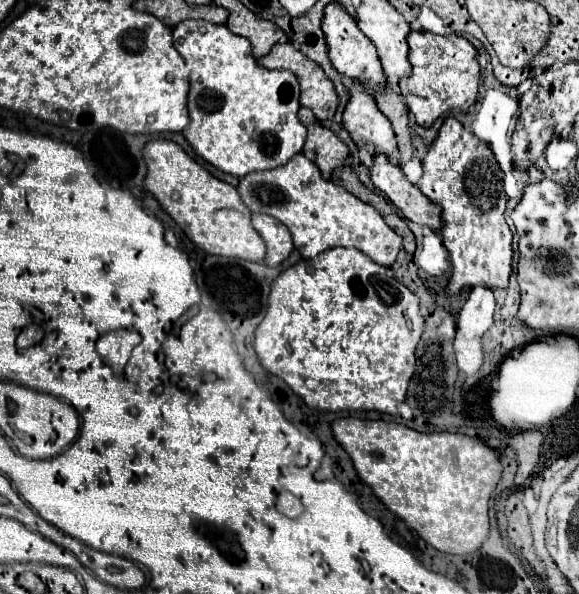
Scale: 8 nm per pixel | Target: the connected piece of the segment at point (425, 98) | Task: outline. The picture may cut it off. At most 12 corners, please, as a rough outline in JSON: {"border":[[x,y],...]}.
{"border":[[413,30],[399,80],[415,122],[469,112],[479,92],[473,44]]}

